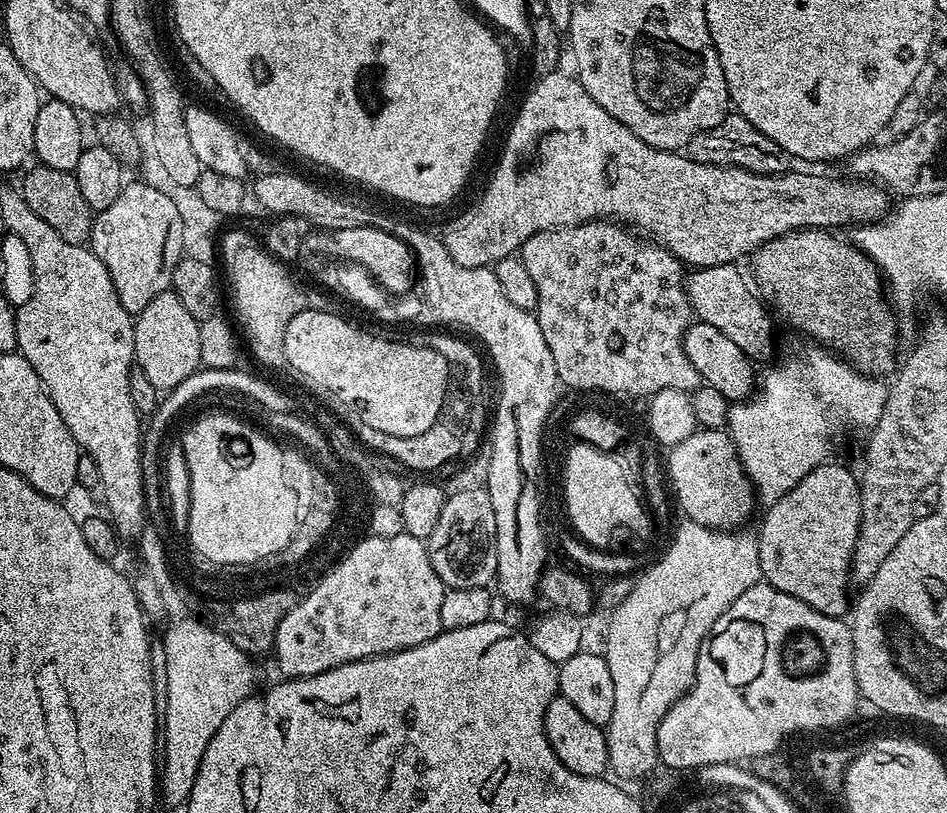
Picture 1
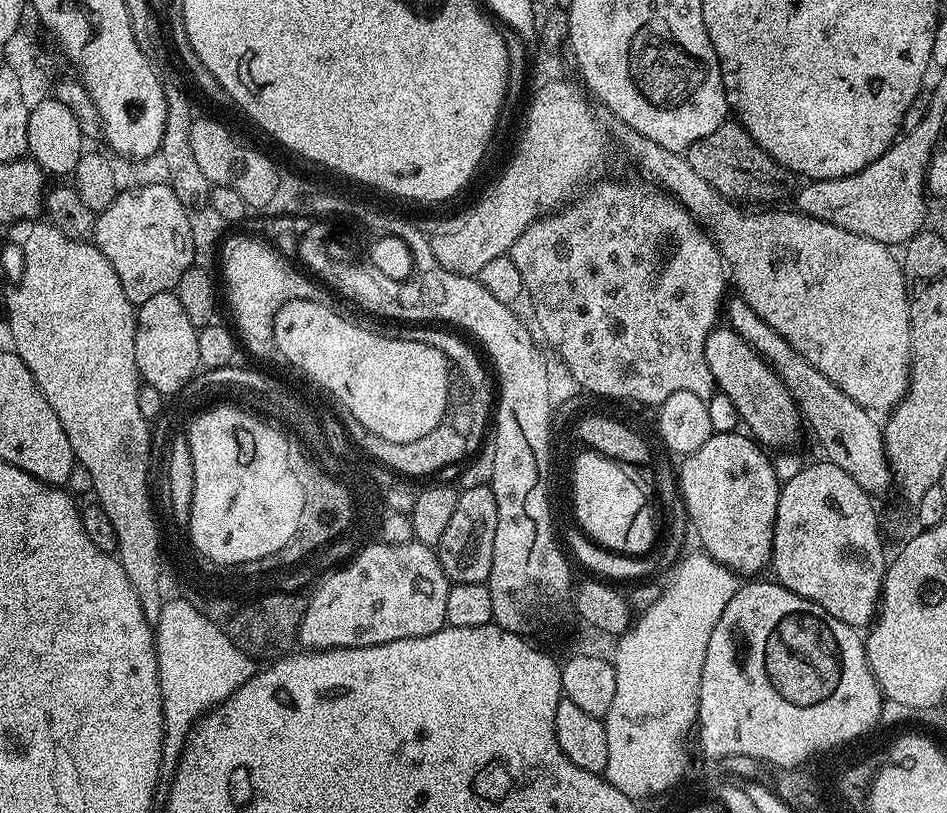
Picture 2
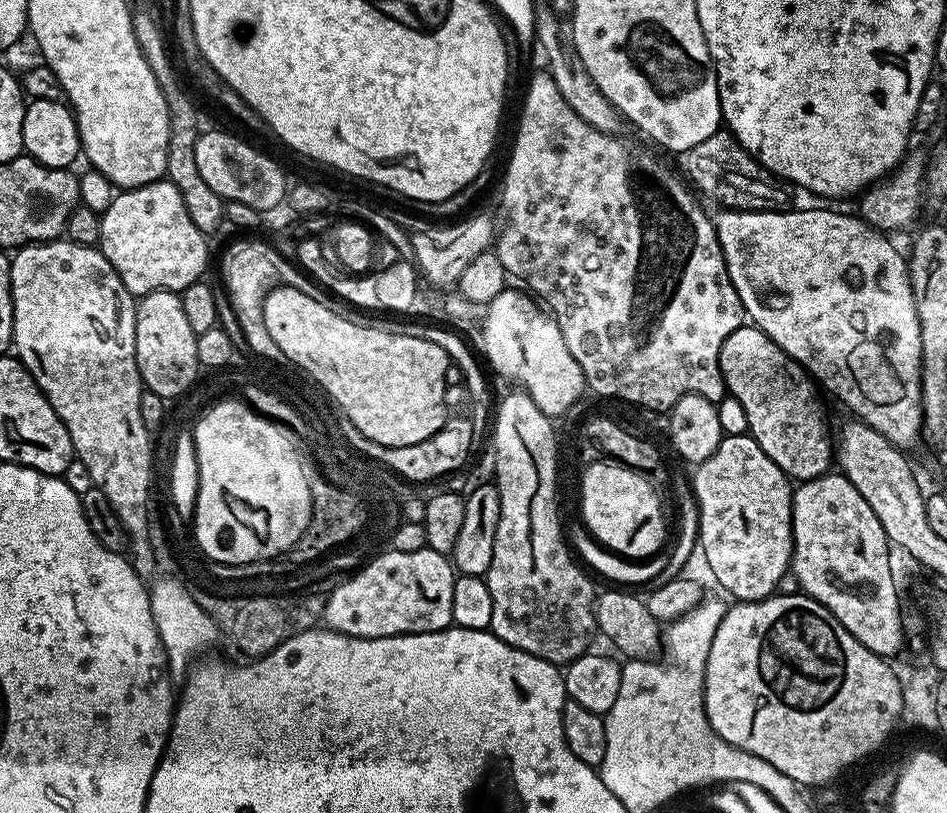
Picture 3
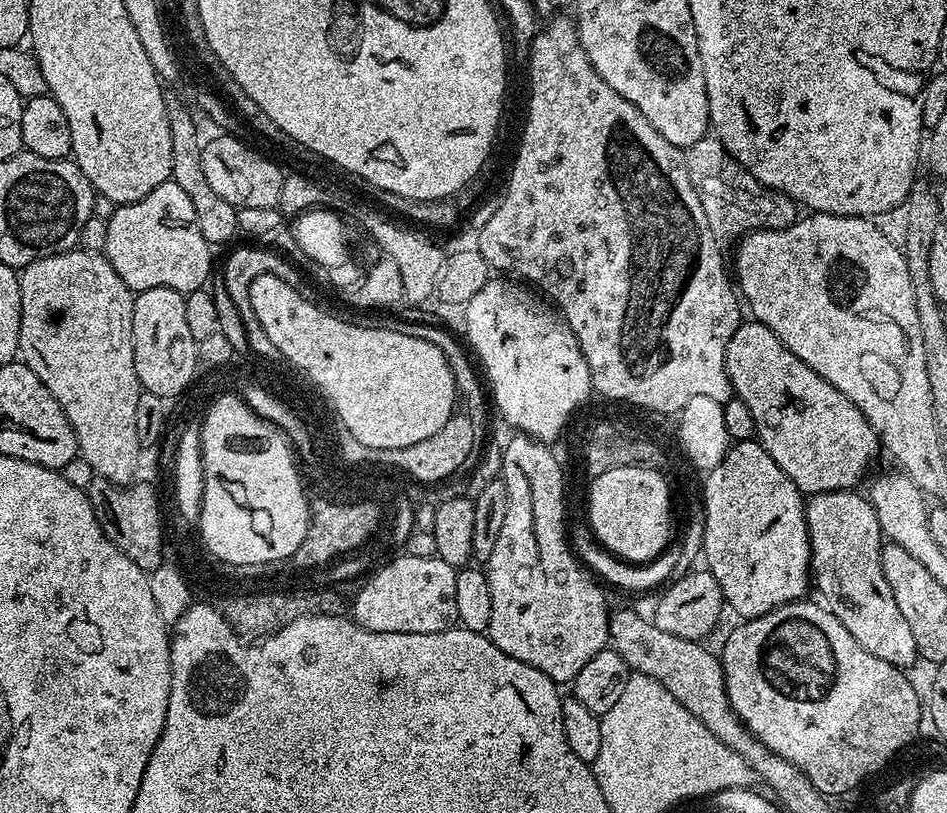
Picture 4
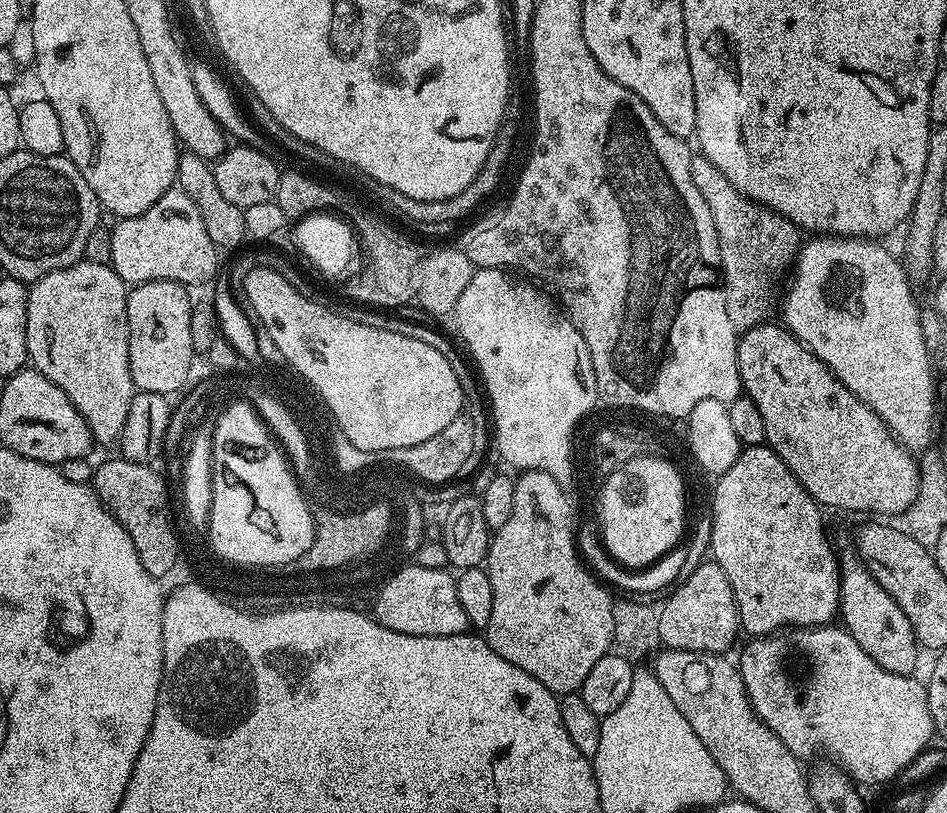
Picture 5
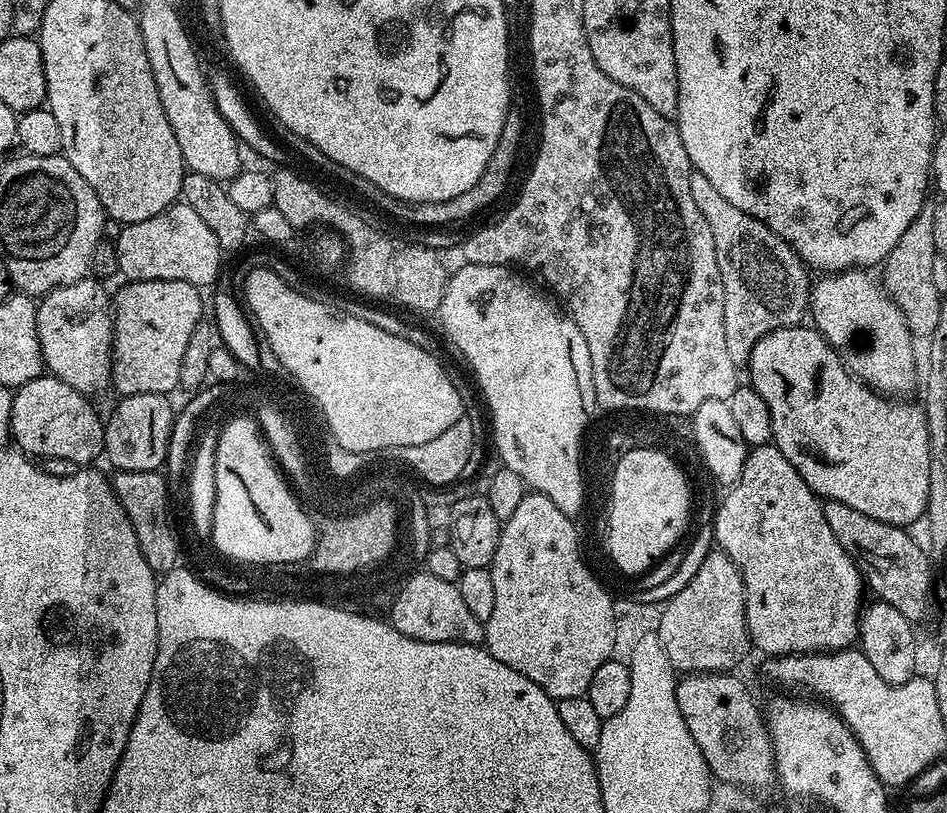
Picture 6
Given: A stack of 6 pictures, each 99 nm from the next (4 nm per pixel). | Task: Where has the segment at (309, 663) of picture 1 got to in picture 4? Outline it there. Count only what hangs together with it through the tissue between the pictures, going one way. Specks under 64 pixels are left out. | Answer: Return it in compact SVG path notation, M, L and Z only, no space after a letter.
M437 555L430 558L397 556L393 564L381 563L380 576L364 588L364 596L351 604L351 619L371 632L434 634L453 627L458 614L458 601L454 598L457 569L442 562Z

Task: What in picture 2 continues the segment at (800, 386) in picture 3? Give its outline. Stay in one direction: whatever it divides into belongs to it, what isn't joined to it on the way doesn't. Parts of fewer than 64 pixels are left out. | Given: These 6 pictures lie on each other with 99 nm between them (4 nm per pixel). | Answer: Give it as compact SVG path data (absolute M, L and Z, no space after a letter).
M727 326L713 328L712 333L706 338L704 353L706 354L706 366L710 366L710 374L714 374L717 389L722 394L726 394L726 398L730 398L730 402L734 402L734 410L738 410L743 427L761 445L767 446L769 449L784 450L787 449L784 448L787 444L792 444L799 438L800 428L802 432L802 417L799 408L792 400L790 390L786 390L778 373L734 329Z

